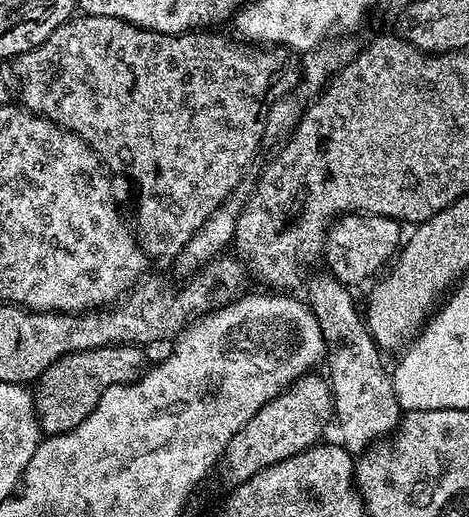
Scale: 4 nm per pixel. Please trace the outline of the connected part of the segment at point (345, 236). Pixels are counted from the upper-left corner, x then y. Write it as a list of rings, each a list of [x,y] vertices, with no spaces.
[[[360,211],[342,214],[325,234],[325,262],[331,268],[332,275],[339,280],[336,282],[343,287],[359,285],[367,280],[370,282],[376,276],[374,273],[398,254],[405,237],[403,229],[404,226],[392,217],[382,217],[376,213]]]

